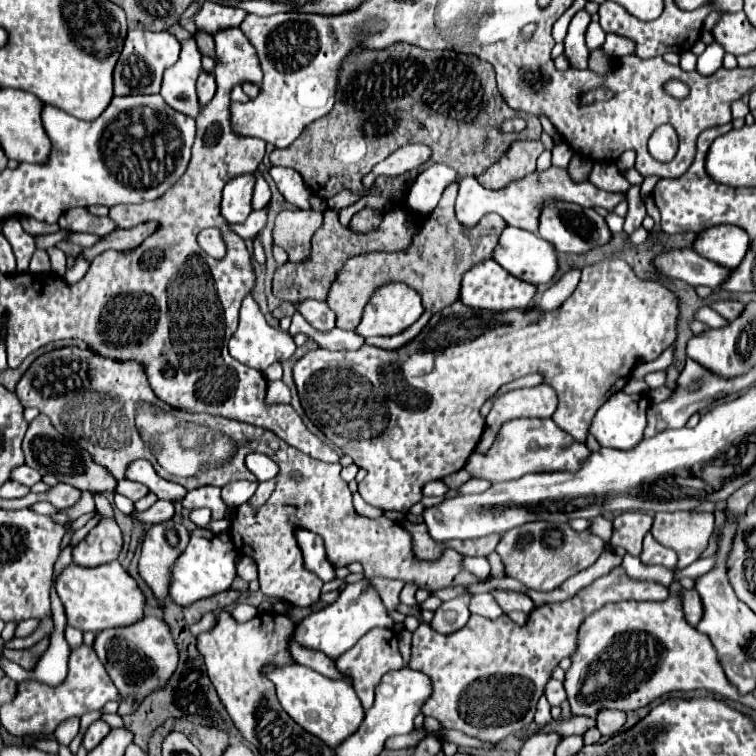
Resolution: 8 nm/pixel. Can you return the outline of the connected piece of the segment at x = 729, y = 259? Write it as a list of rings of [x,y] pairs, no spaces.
[[[717,225],[701,231],[693,241],[693,251],[723,267],[737,267],[749,249],[749,237],[735,225]]]

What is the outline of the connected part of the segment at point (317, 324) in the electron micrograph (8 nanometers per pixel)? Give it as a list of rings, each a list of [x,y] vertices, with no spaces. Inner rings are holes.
[[[307,299],[297,305],[297,311],[317,329],[317,331],[331,331],[335,329],[335,313],[327,307],[327,303]]]

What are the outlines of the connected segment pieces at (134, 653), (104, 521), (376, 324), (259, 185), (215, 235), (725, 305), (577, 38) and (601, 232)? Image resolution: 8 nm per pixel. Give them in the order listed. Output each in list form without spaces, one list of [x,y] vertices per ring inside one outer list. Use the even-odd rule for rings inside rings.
[[[143,617],[135,625],[101,631],[95,637],[93,649],[99,655],[99,661],[103,661],[111,681],[121,695],[121,705],[117,711],[119,715],[133,713],[147,695],[163,689],[179,663],[179,649],[173,641],[171,629],[167,627],[167,623],[163,623],[163,619],[157,617]]]
[[[95,495],[97,511],[103,515],[101,521],[89,531],[89,535],[73,547],[73,563],[83,565],[83,567],[97,567],[103,563],[109,563],[117,559],[121,547],[123,547],[123,537],[121,529],[115,523],[113,507],[103,495]]]
[[[403,283],[381,287],[363,311],[357,333],[363,337],[373,335],[399,335],[411,327],[423,313],[421,297]]]
[[[263,162],[259,164],[258,169],[259,171],[255,171],[255,189],[253,189],[253,201],[251,201],[251,205],[253,205],[255,211],[257,211],[257,209],[263,209],[263,207],[269,203],[269,199],[271,199],[269,185],[267,185],[267,181],[263,179],[263,172],[266,169]]]
[[[203,229],[203,231],[199,233],[197,241],[199,241],[199,247],[201,247],[207,255],[211,255],[211,257],[215,257],[215,259],[221,259],[221,257],[225,255],[225,243],[223,243],[221,233],[219,233],[217,229]]]
[[[717,301],[711,305],[721,317],[725,317],[727,321],[735,321],[743,311],[745,311],[745,305],[739,303],[739,301]]]
[[[581,9],[569,23],[569,31],[565,37],[565,55],[571,61],[571,67],[587,69],[589,49],[585,45],[585,31],[589,23],[591,23],[591,15],[585,9]]]
[[[561,201],[545,203],[539,219],[539,235],[549,243],[553,243],[559,253],[575,253],[575,255],[583,255],[595,247],[601,247],[609,243],[613,237],[607,227],[607,221],[595,209],[585,209],[575,203],[561,203]]]

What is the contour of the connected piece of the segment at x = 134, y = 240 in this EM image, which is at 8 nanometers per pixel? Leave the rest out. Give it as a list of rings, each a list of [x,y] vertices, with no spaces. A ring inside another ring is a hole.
[[[143,223],[137,225],[129,231],[123,229],[115,229],[109,235],[103,235],[101,241],[97,241],[93,247],[87,247],[81,251],[81,257],[85,261],[93,261],[93,257],[97,257],[99,253],[103,253],[105,249],[115,249],[115,251],[133,251],[135,247],[139,247],[139,243],[151,235],[155,231],[155,223]]]

